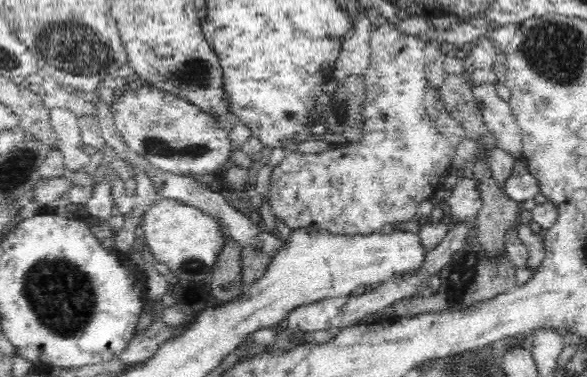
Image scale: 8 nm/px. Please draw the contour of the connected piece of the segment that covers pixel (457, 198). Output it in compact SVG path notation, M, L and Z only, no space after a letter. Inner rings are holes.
M466 172L461 173L451 196L446 199L448 216L452 222L471 222L475 224L482 205L476 184L475 177Z

